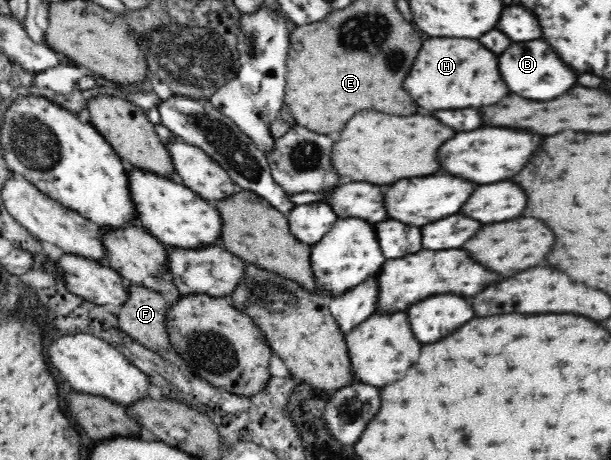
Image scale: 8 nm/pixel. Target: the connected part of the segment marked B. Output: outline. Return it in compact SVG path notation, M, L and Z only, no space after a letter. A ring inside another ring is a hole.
M524 41L524 43L512 43L508 51L500 55L500 73L510 91L518 93L526 99L546 101L556 99L568 89L576 85L576 71L572 71L562 59L556 55L556 51L546 41Z

